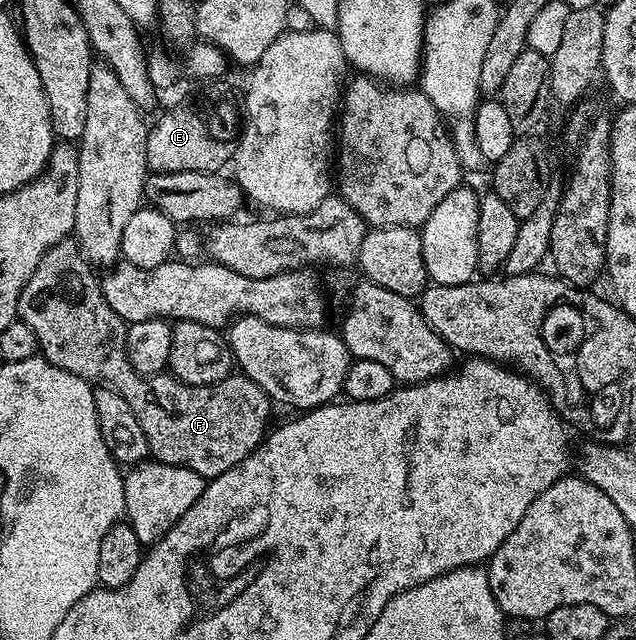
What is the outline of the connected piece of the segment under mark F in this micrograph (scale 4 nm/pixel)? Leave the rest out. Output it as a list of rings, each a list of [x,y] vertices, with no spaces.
[[[68,238],[50,248],[45,254],[45,258],[41,258],[37,270],[33,270],[29,282],[25,282],[25,286],[21,290],[21,298],[19,299],[18,319],[23,320],[25,326],[29,326],[29,330],[33,330],[33,334],[37,334],[37,342],[39,343],[39,352],[41,355],[53,366],[57,366],[69,374],[77,374],[82,380],[86,380],[92,385],[111,388],[113,391],[119,392],[121,398],[125,398],[129,406],[132,407],[133,414],[140,420],[141,428],[148,439],[150,455],[154,459],[160,460],[162,464],[172,464],[173,466],[188,468],[197,474],[201,474],[204,478],[210,478],[225,474],[225,470],[229,470],[241,463],[263,441],[264,436],[269,431],[267,419],[271,416],[271,408],[273,409],[271,397],[265,394],[265,390],[261,390],[261,386],[257,386],[257,382],[253,382],[249,377],[242,374],[232,374],[219,384],[181,384],[170,374],[140,374],[127,357],[127,324],[121,317],[115,315],[115,311],[109,306],[109,302],[105,302],[105,294],[103,293],[100,277],[98,275],[94,276],[91,272],[94,272],[92,265],[84,260],[78,243],[74,239]]]

